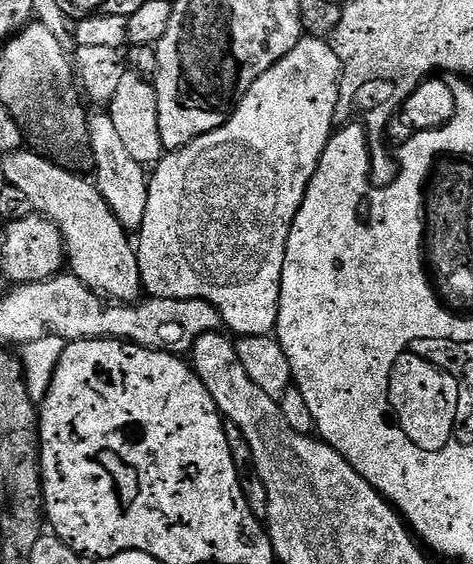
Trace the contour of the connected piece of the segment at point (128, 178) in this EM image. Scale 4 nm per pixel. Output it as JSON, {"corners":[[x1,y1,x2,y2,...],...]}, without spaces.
{"corners":[[107,112,92,115,89,118,88,153,93,154,93,170,97,191,105,197,111,213,118,218,119,224,128,232,140,231,143,224,143,212,147,210,150,175,146,167,141,166,127,153,127,148,119,141,119,132]]}

